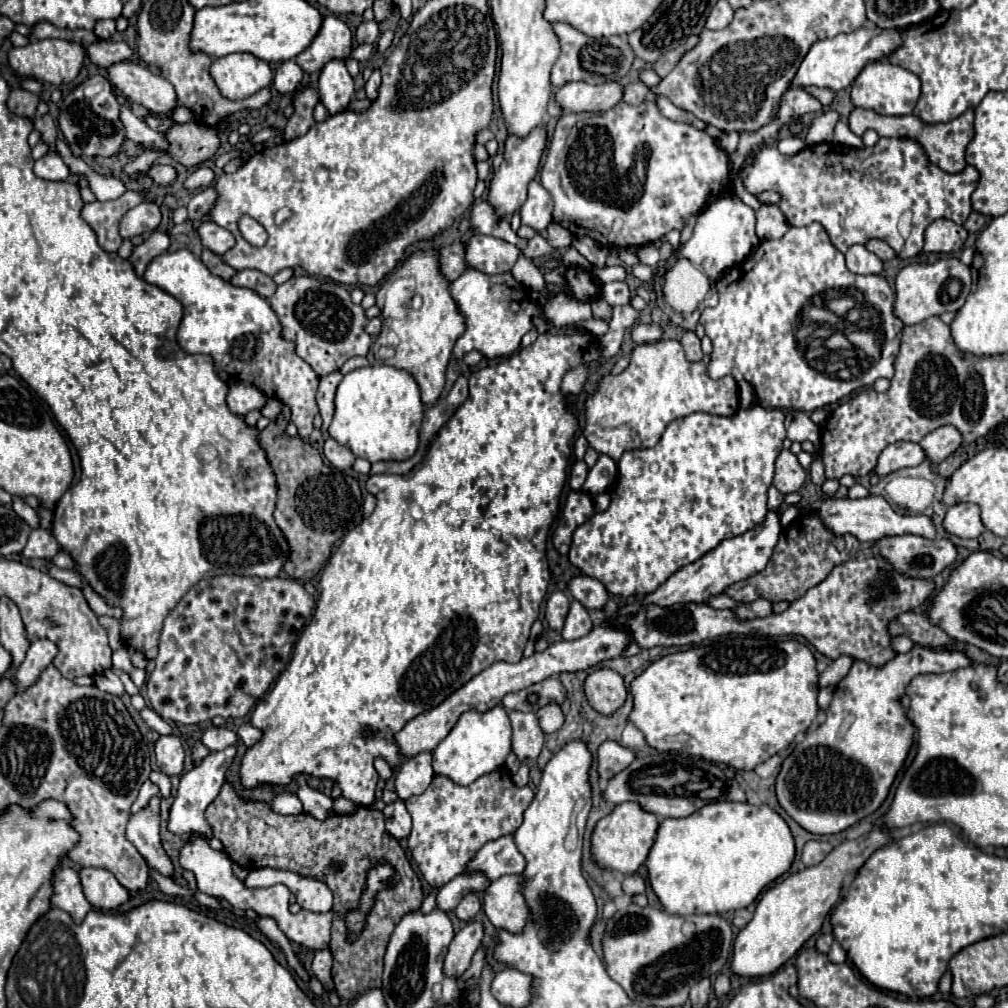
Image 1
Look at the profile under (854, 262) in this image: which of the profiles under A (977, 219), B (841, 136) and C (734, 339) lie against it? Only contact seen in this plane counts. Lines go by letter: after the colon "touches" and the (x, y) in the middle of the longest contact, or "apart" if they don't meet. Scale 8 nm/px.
A: apart
B: apart
C: touches (855, 272)

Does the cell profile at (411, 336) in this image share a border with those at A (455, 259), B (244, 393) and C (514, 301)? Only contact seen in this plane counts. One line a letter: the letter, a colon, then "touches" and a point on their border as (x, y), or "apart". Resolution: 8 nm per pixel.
A: touches (440, 268)
B: apart
C: touches (461, 313)

